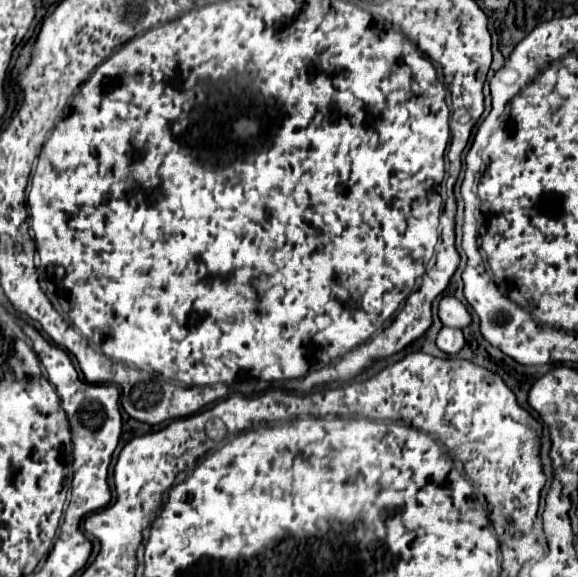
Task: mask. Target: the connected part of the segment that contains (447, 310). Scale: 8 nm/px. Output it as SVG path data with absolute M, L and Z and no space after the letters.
M444 296L440 300L440 312L438 312L440 320L444 326L450 326L450 328L466 328L470 322L472 322L472 316L468 314L466 306L456 300L454 296Z

